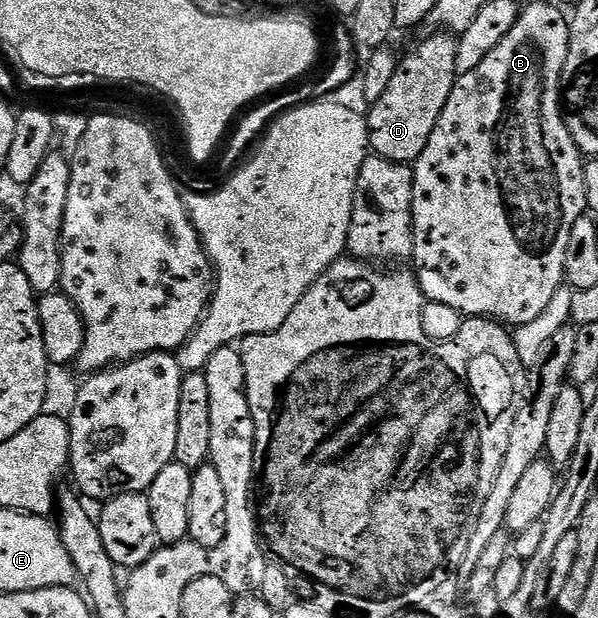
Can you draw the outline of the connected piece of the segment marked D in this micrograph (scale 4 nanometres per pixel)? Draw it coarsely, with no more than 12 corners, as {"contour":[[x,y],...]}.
{"contour":[[433,32],[368,107],[380,158],[416,162],[458,80]]}

